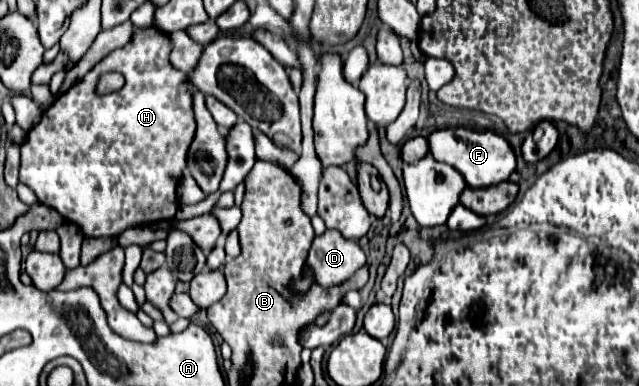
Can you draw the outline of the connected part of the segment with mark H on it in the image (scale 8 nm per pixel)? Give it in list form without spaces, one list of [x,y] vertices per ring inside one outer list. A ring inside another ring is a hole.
[[[152,22],[152,28],[136,28],[132,32],[132,40],[124,46],[124,48],[116,48],[114,52],[110,52],[104,60],[100,60],[76,86],[72,86],[66,94],[62,94],[60,98],[56,98],[56,102],[42,114],[42,120],[30,128],[28,136],[26,136],[26,146],[22,144],[20,152],[22,152],[22,166],[20,166],[20,182],[24,182],[26,186],[30,186],[34,190],[34,194],[38,196],[40,204],[46,204],[48,208],[54,208],[64,222],[72,222],[76,224],[84,236],[88,238],[102,238],[102,236],[110,236],[116,238],[120,236],[124,230],[134,228],[134,226],[142,226],[142,224],[154,224],[154,222],[164,222],[176,216],[178,212],[178,182],[182,178],[182,172],[186,170],[186,158],[188,158],[188,148],[192,144],[192,136],[196,134],[196,118],[192,114],[192,90],[190,90],[190,80],[186,72],[180,72],[178,68],[172,68],[172,62],[168,60],[168,52],[172,50],[172,40],[166,32],[160,32],[160,28],[156,28],[156,22]],[[116,70],[120,74],[124,74],[126,84],[124,88],[120,88],[118,92],[106,94],[106,96],[96,96],[94,94],[94,86],[100,74]]]

